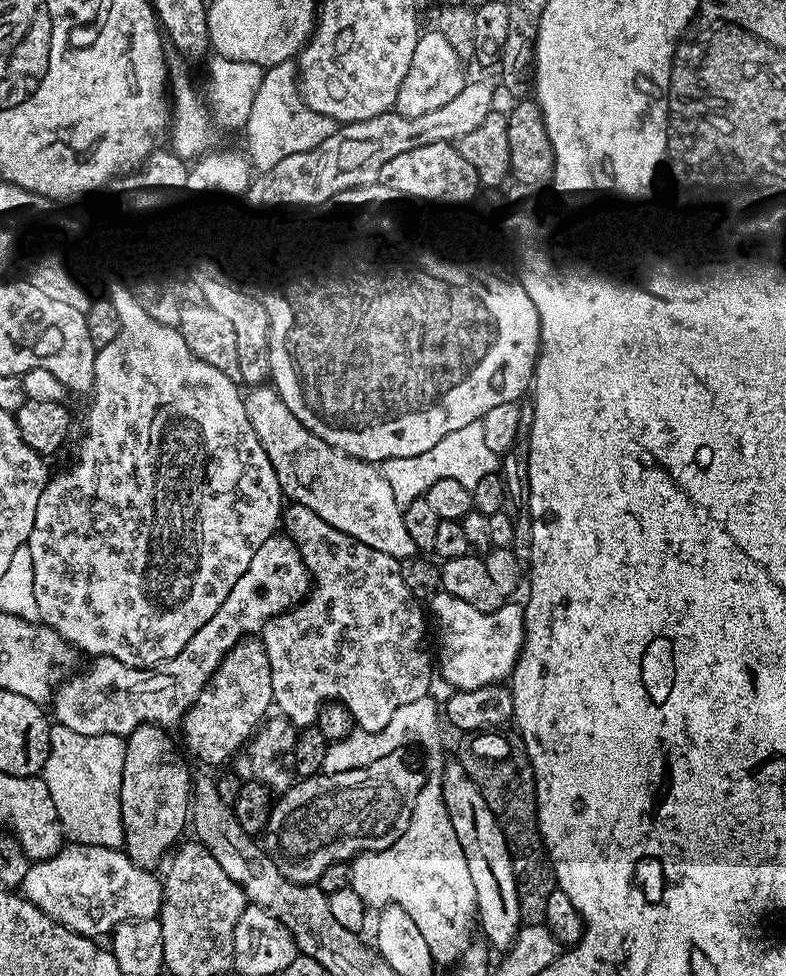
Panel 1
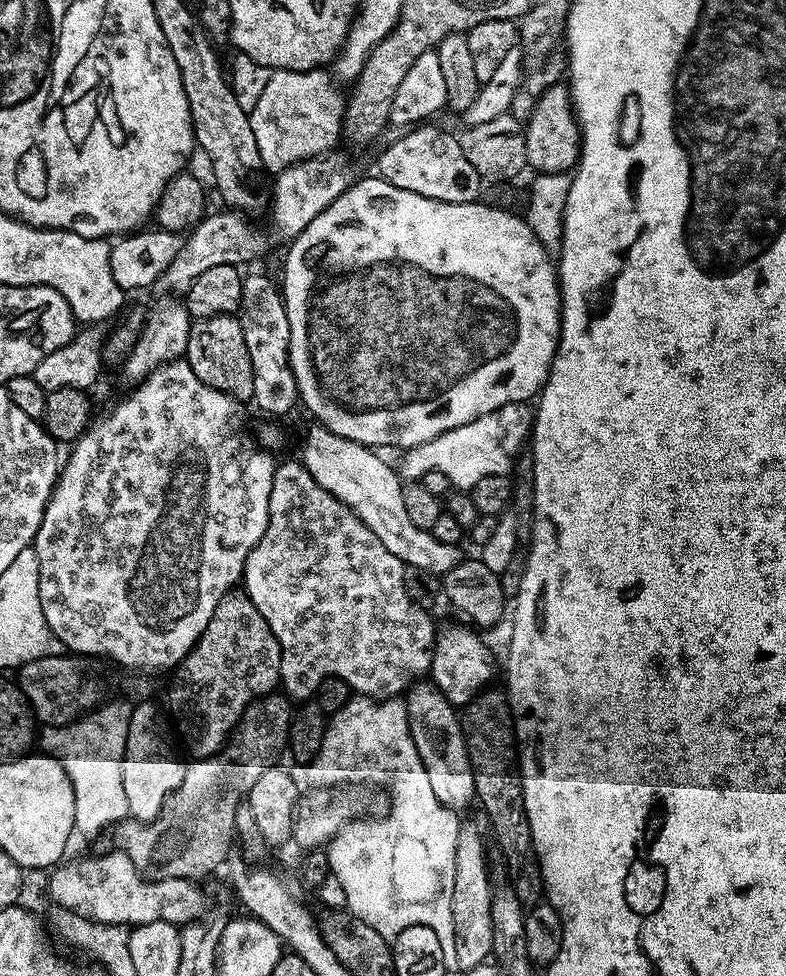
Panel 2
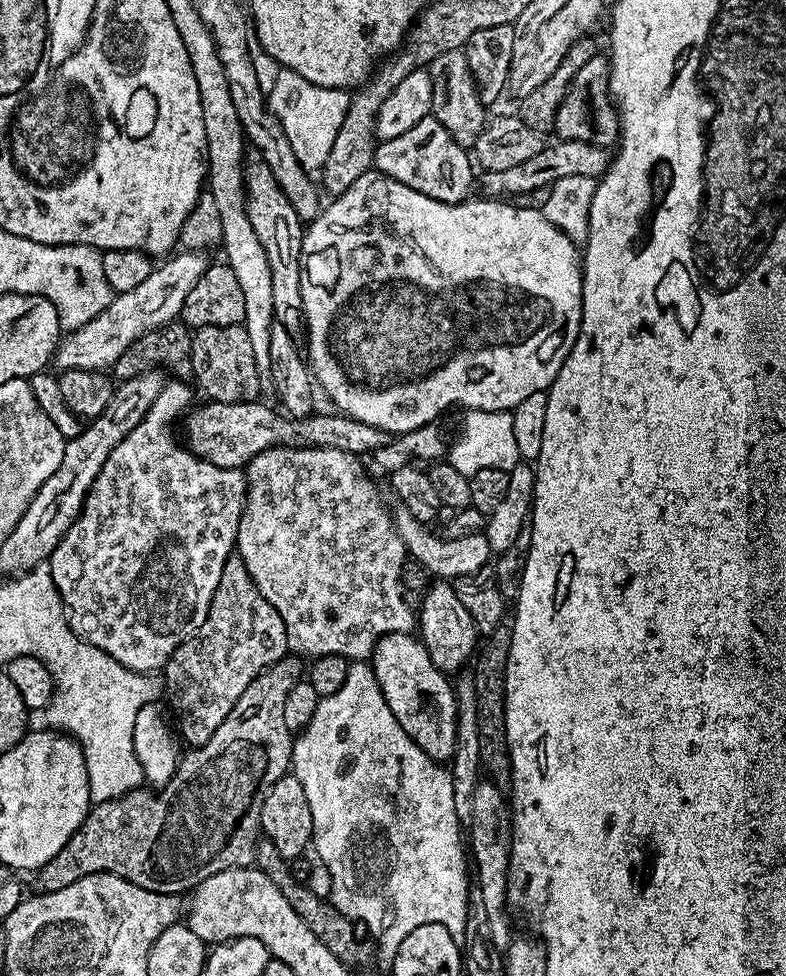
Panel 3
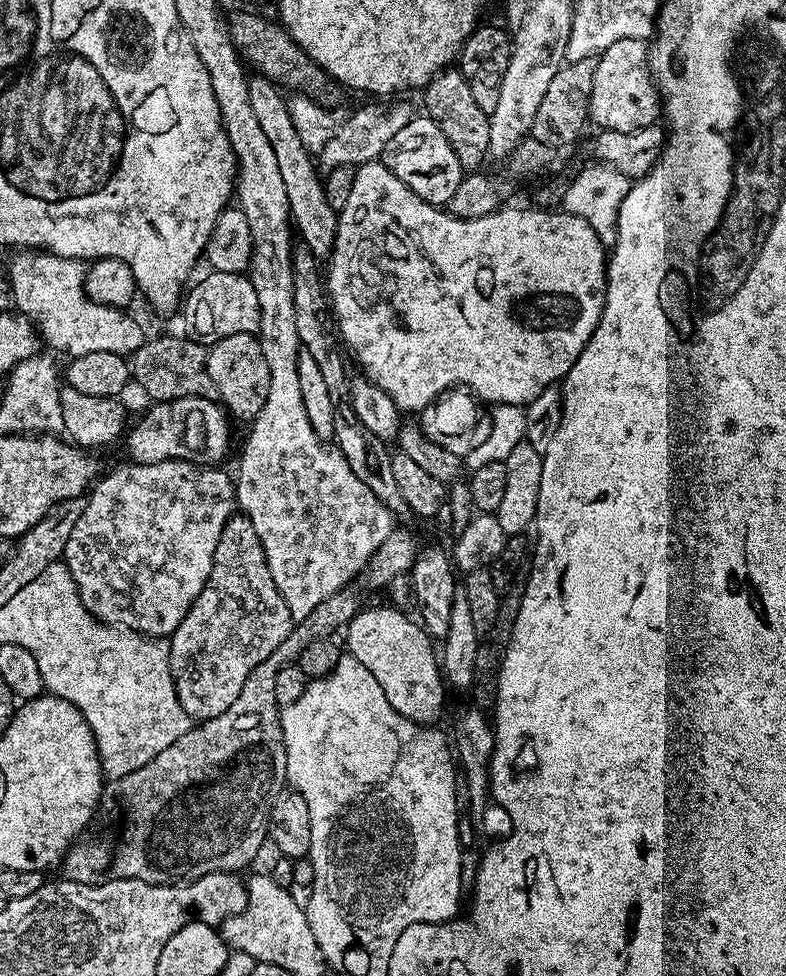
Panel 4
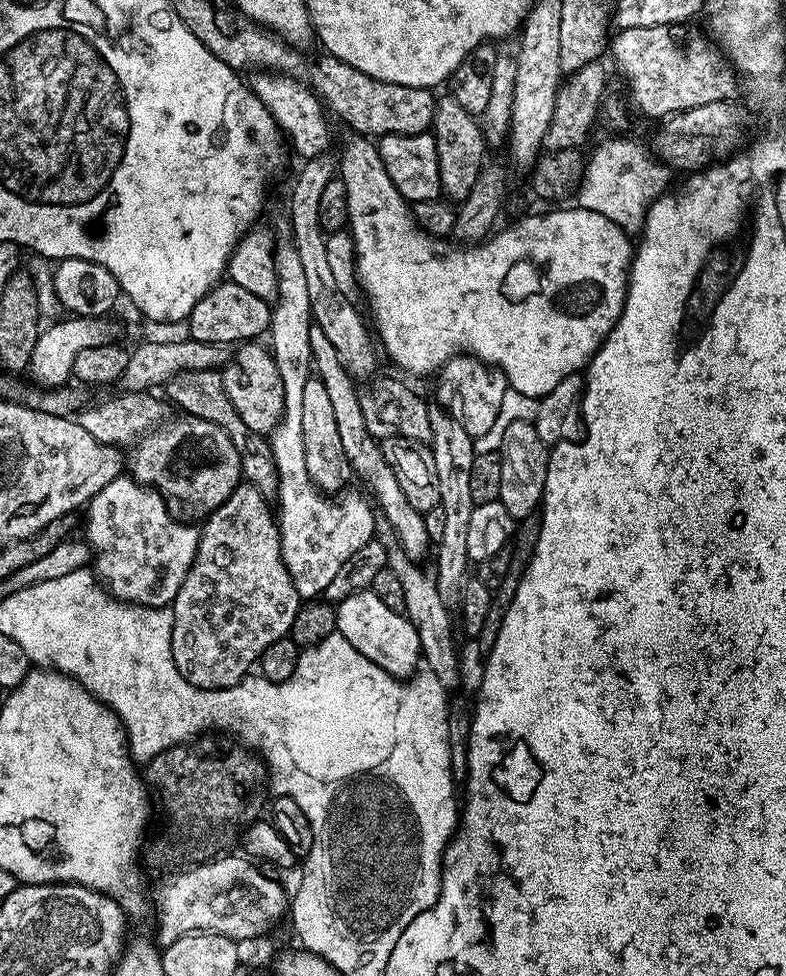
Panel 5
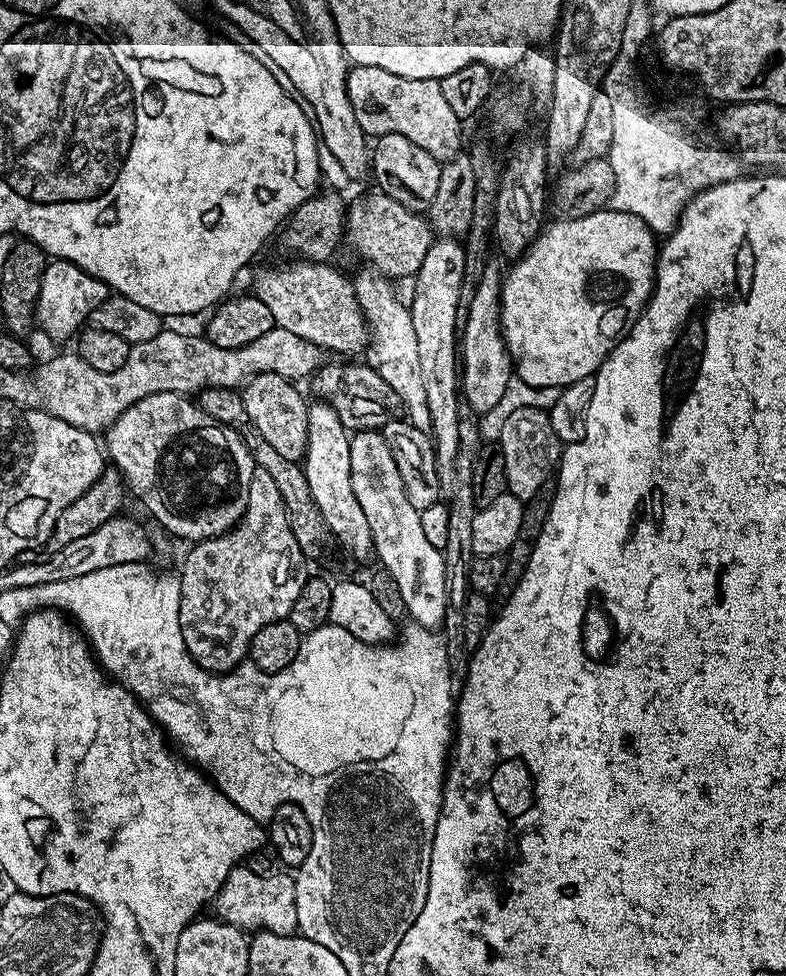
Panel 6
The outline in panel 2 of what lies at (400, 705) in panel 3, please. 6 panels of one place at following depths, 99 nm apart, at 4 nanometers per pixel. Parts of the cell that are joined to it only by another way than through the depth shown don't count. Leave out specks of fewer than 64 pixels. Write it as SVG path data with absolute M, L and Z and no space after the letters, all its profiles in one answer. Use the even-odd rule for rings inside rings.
M428 682L419 684L406 696L408 732L418 750L418 758L422 758L422 766L426 766L426 775L430 777L430 786L434 789L438 802L442 802L442 806L451 812L460 814L468 803L473 803L476 795L474 774L464 745L464 731L460 729L461 717L435 686Z

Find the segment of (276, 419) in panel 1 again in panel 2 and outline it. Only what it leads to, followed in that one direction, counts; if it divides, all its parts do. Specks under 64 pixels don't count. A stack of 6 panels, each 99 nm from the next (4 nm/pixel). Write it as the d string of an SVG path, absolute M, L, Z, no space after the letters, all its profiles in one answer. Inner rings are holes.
M323 424L311 425L308 437L304 440L304 449L298 455L299 463L315 478L318 486L322 486L331 496L338 498L359 518L366 527L398 558L403 564L418 567L430 575L443 578L462 559L461 545L447 544L434 538L427 528L414 526L406 514L406 506L402 503L404 484L397 469L383 460L379 451L373 450L353 440L334 434Z

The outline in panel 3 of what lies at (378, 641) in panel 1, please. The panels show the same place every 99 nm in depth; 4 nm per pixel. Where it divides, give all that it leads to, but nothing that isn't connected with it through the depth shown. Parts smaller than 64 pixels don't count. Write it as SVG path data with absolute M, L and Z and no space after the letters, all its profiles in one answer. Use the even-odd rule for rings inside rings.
M274 447L262 450L246 467L248 495L244 498L244 513L238 526L235 551L244 561L250 578L254 578L254 586L258 586L262 598L266 598L266 602L278 610L286 626L288 652L301 658L344 656L349 662L364 662L371 657L381 638L389 636L391 632L412 632L418 624L414 609L403 601L404 590L400 585L400 575L406 561L404 543L396 532L393 517L384 509L375 486L360 473L359 462L361 461L355 455L340 449Z

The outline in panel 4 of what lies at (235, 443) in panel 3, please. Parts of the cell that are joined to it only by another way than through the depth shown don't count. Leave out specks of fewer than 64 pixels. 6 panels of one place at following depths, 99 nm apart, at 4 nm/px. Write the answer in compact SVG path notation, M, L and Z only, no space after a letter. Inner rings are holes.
M205 395L179 396L153 403L152 409L133 428L131 425L127 433L128 452L132 455L129 457L137 464L157 464L163 460L187 460L198 466L222 463L230 442L229 417L215 399L209 398Z

